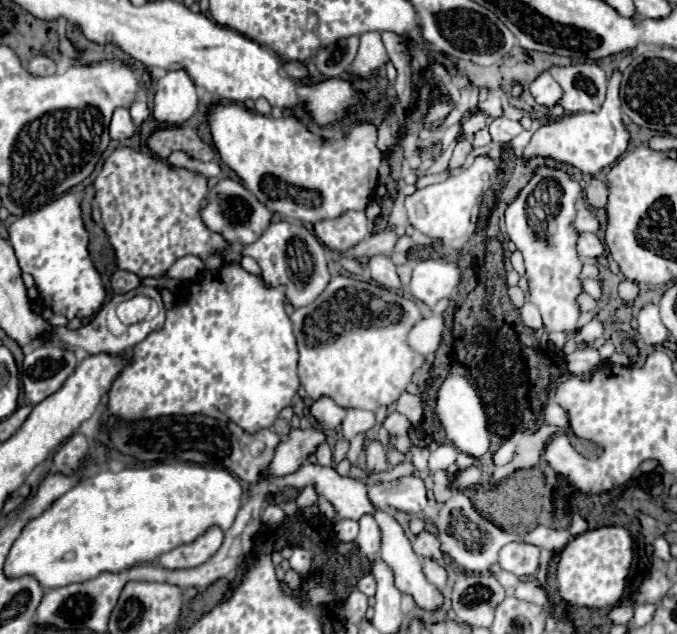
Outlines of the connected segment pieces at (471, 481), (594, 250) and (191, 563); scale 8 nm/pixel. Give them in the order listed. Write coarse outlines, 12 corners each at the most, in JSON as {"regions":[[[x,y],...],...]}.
{"regions":[[[471,466],[453,478],[453,486],[465,490],[479,482],[481,470]],[[581,234],[581,256],[603,256],[605,244],[599,234]],[[209,528],[191,544],[159,556],[167,570],[205,564],[223,544],[223,530]]]}

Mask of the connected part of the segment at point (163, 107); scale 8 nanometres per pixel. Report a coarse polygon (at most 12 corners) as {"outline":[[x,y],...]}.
{"outline":[[183,72],[157,82],[153,118],[181,126],[197,110],[197,90]]}

